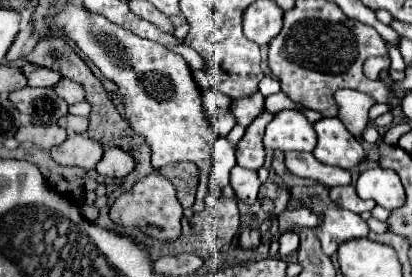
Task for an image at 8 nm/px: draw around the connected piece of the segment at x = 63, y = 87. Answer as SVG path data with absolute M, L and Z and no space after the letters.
M61 79L57 85L55 85L55 91L59 97L63 97L69 105L73 103L79 103L85 99L85 89L83 85L75 83L75 81L67 81L67 79Z

